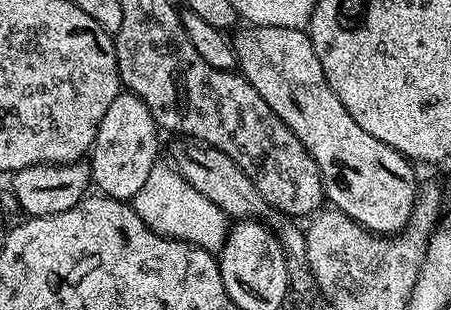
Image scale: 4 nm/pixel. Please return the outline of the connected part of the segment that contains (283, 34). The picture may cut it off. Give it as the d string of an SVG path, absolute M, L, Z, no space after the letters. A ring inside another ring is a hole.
M245 24L241 27L243 27L242 30L237 35L234 33L231 38L237 57L236 69L242 78L249 81L251 88L255 88L255 92L259 92L259 96L263 96L263 100L267 100L267 108L271 108L271 112L275 112L275 116L279 116L279 120L283 120L283 124L287 124L287 128L291 128L291 132L295 132L295 136L301 141L303 148L313 157L321 173L321 183L325 189L328 205L332 209L343 211L347 217L358 222L364 230L370 230L372 234L392 236L404 230L413 211L413 201L416 200L419 193L419 181L417 182L417 174L413 171L416 169L411 165L409 159L401 155L395 148L383 144L383 140L375 140L375 136L363 132L363 128L359 128L359 124L355 124L355 116L351 116L351 112L347 112L347 108L343 108L343 100L339 100L339 96L335 96L331 84L327 84L327 76L323 76L323 64L319 64L319 56L315 56L315 48L311 44L308 33L295 28L275 28L274 26L254 26L252 24Z

